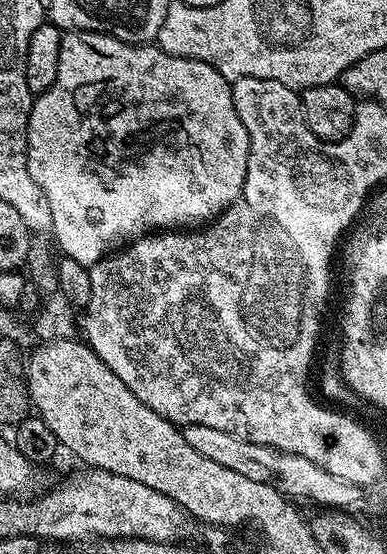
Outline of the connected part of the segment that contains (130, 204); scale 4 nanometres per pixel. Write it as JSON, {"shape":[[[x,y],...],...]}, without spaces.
{"shape":[[[63,31],[60,70],[56,74],[56,82],[52,82],[50,89],[35,99],[30,108],[26,131],[28,174],[32,174],[36,186],[44,190],[44,198],[48,198],[48,206],[52,206],[53,243],[60,249],[62,256],[76,258],[76,262],[87,266],[159,230],[194,230],[217,220],[227,208],[234,205],[236,198],[240,198],[248,170],[249,153],[248,130],[244,130],[244,122],[240,122],[240,114],[236,114],[231,81],[225,80],[212,66],[199,60],[173,56],[153,43],[120,42],[120,38],[103,32]]]}

